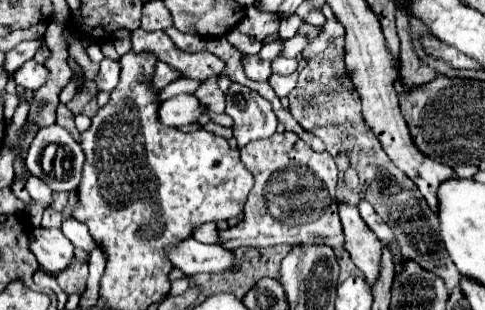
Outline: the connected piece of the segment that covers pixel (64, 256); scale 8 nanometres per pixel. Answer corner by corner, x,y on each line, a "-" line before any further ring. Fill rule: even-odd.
48,228
42,232
34,230
30,236
30,250
48,272
64,270
74,258
72,242
58,228

